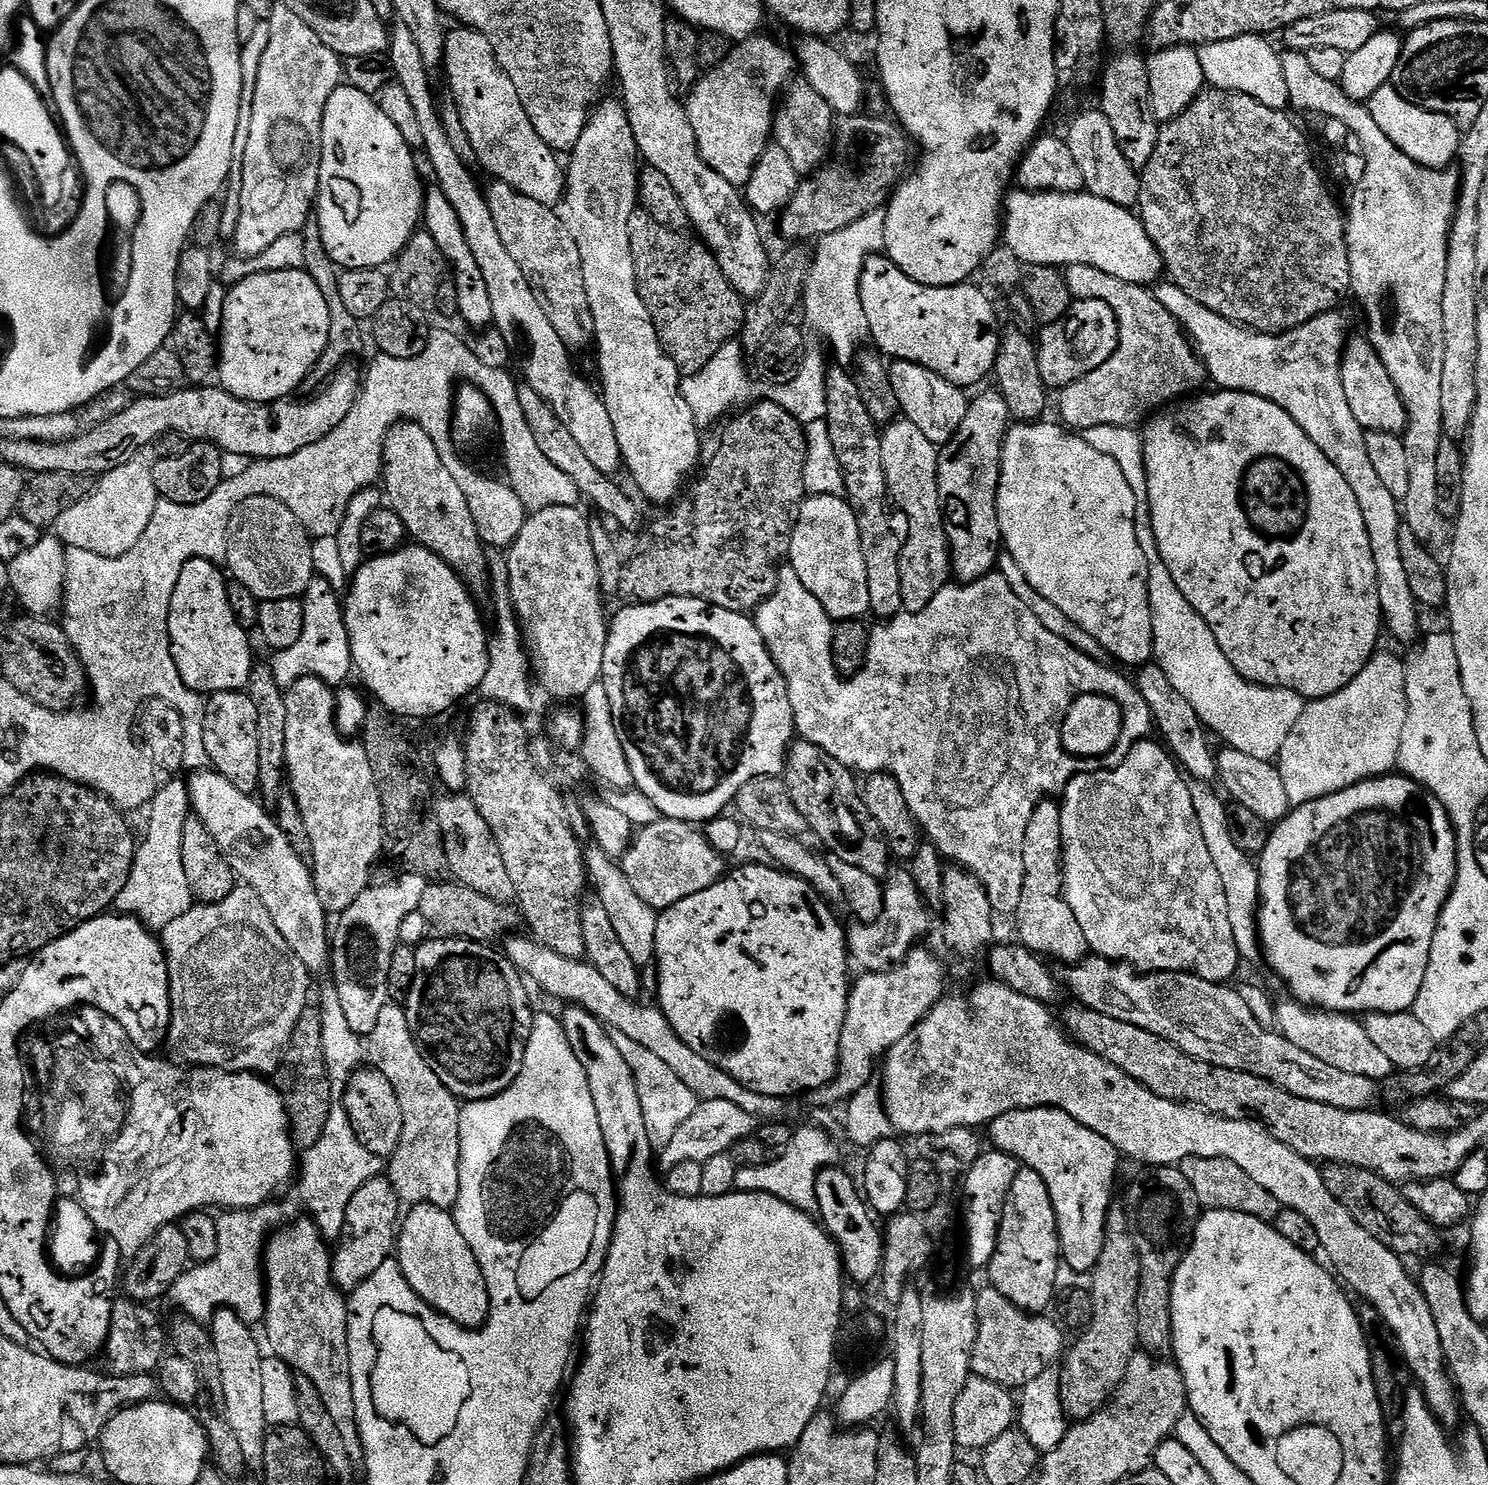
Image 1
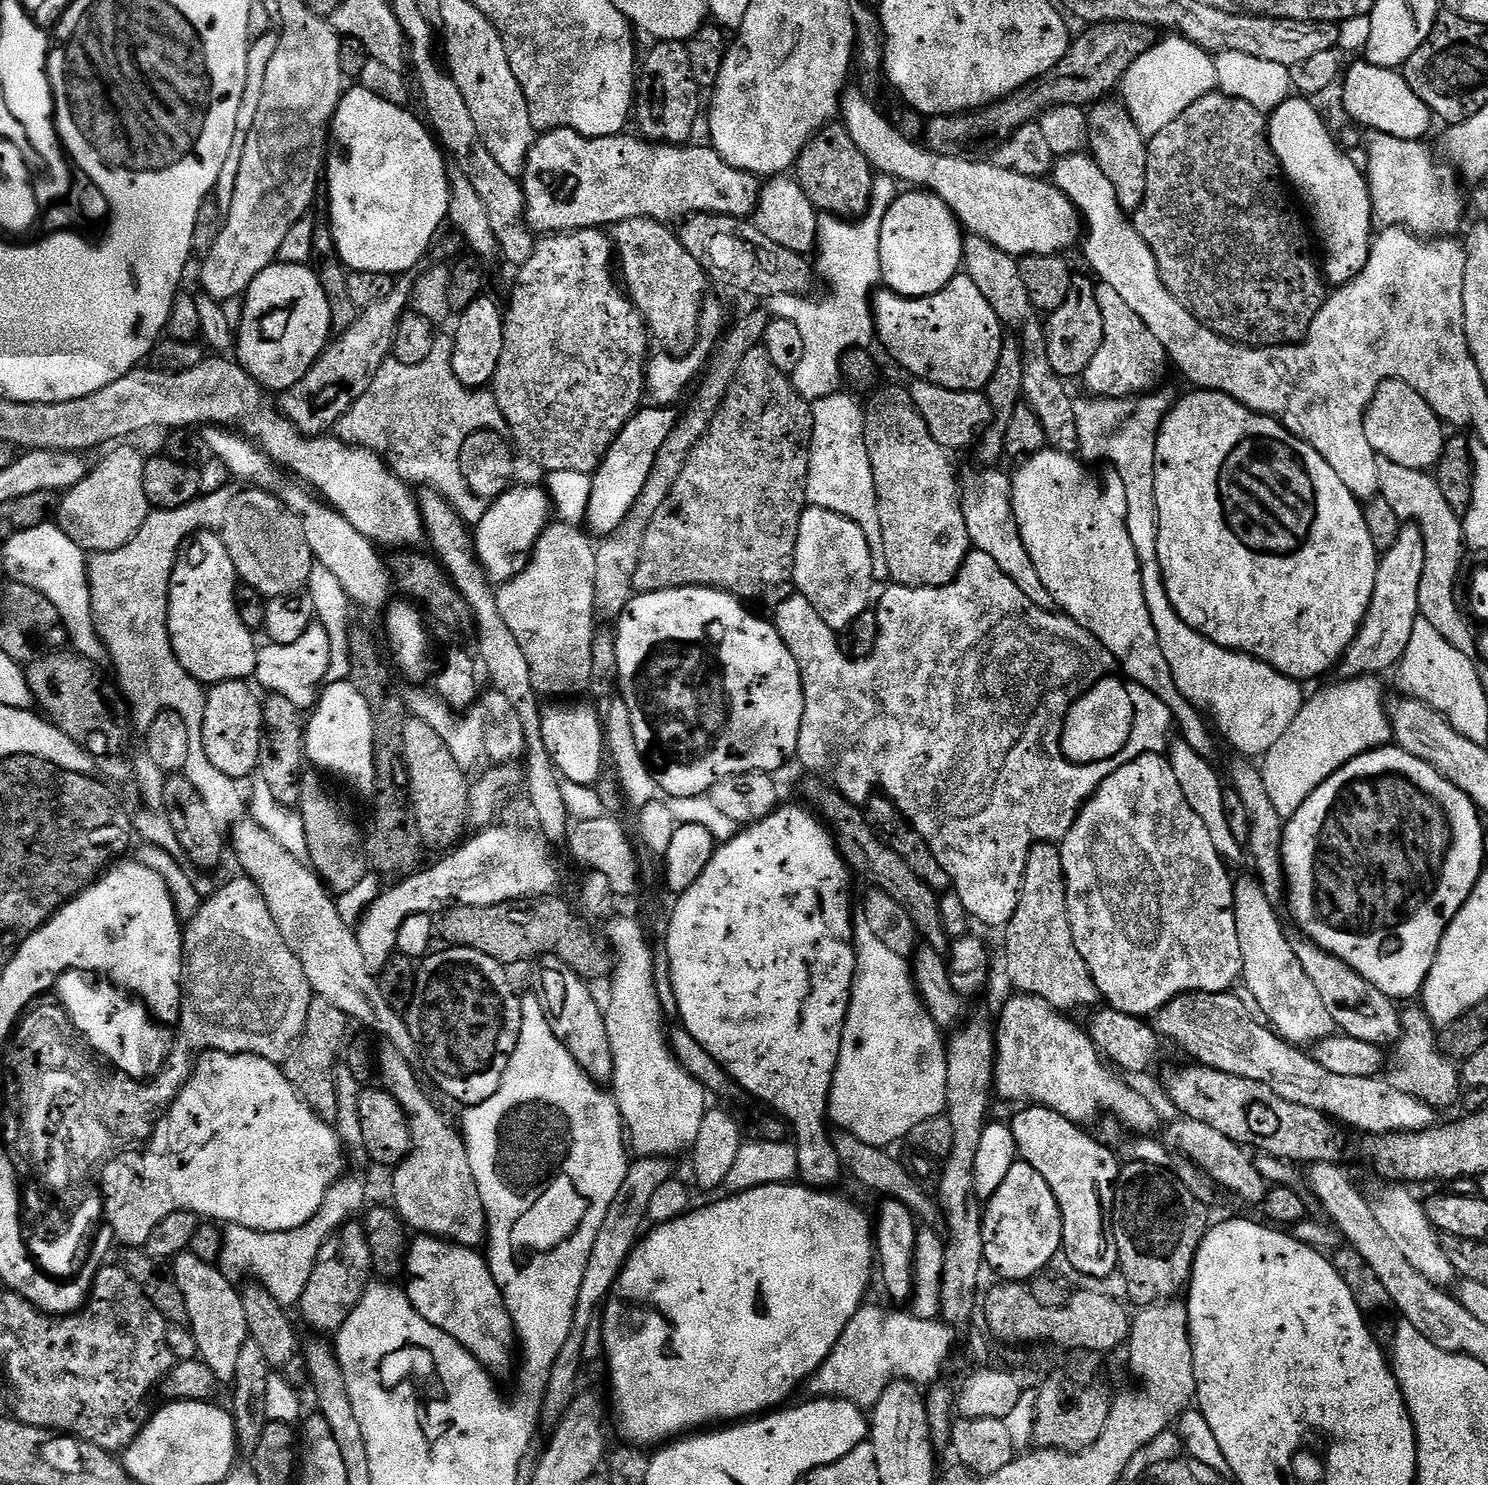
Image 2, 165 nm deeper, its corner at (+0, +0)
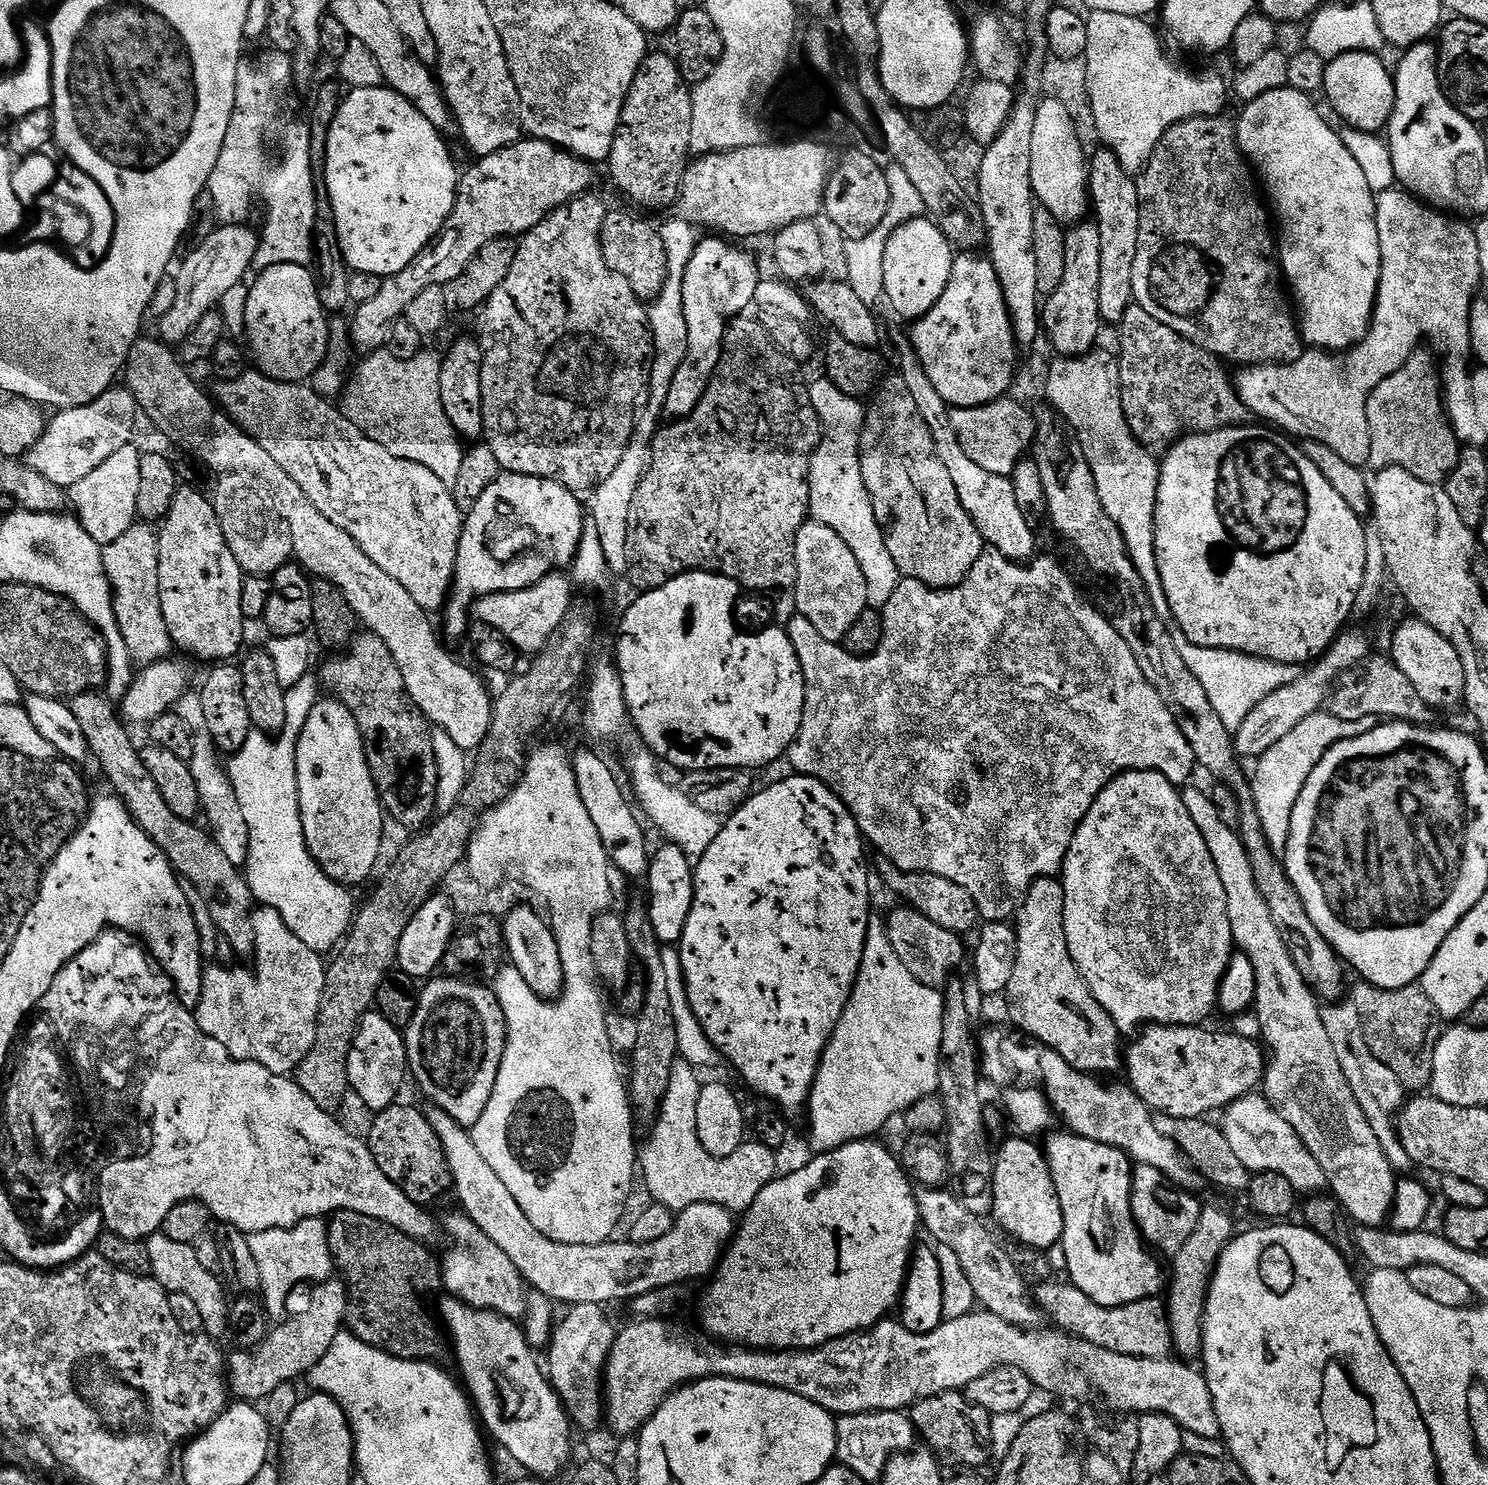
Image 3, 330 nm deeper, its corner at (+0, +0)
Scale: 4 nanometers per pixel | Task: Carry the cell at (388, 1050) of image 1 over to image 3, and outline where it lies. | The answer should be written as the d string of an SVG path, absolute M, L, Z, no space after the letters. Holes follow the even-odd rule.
M463 1211L442 1220L442 1228L452 1235L452 1249L442 1256L442 1284L455 1299L475 1308L485 1308L517 1322L528 1313L529 1287L518 1266L478 1228Z

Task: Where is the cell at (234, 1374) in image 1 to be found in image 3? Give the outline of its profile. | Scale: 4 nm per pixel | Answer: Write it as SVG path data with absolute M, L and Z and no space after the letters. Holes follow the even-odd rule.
M163 1234L149 1236L146 1241L150 1262L152 1263L151 1275L160 1283L168 1293L178 1292L180 1294L190 1294L190 1298L197 1304L199 1312L202 1314L204 1332L213 1338L220 1338L220 1335L229 1331L228 1318L230 1309L230 1297L228 1298L225 1285L217 1273L206 1270L202 1262L198 1262L198 1254L191 1244L174 1242L171 1238L166 1238Z

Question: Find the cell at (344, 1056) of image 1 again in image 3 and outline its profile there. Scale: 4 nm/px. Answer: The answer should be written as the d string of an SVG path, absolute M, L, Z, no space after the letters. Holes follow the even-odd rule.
M319 1216L298 1222L292 1228L251 1233L248 1240L261 1274L258 1292L269 1317L280 1318L285 1315L284 1307L299 1284L304 1284L307 1280L319 1282L333 1275L334 1261L328 1241L328 1225Z

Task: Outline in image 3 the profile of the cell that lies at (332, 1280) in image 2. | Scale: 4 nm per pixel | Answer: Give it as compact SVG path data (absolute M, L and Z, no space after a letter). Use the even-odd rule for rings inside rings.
M329 1278L315 1285L308 1305L292 1317L281 1319L256 1348L229 1351L226 1356L226 1379L231 1395L240 1402L260 1402L278 1386L307 1377L345 1327L348 1314L348 1286L340 1278Z

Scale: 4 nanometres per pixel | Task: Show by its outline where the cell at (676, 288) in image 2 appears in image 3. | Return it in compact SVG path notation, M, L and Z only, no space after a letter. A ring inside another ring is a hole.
M610 210L606 214L606 222L602 222L603 232L600 245L605 262L612 270L622 274L630 286L634 286L634 294L645 302L652 302L659 297L668 276L666 246L660 237L660 229L654 223L643 220L635 211L616 212Z

